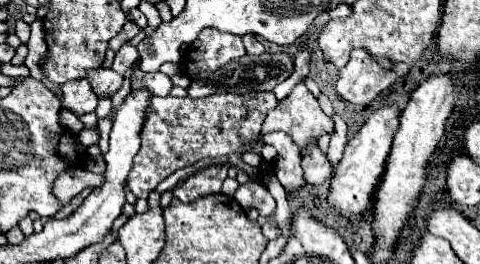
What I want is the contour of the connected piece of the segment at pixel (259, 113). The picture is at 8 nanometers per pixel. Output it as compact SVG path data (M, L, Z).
M273 92L251 94L213 94L205 98L159 98L151 96L141 130L141 148L135 156L127 186L137 198L147 198L169 174L191 166L203 158L219 158L239 152L261 134L261 126L271 108L277 106Z

